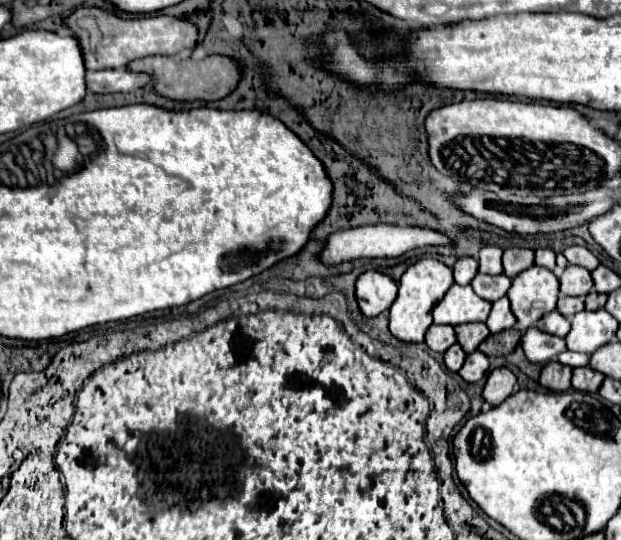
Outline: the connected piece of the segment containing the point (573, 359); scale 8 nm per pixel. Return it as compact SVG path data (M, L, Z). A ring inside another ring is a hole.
M566 350L566 352L562 352L558 356L558 362L560 364L566 364L566 366L572 366L572 368L576 368L576 366L588 366L588 356L586 354L580 354L580 352Z

